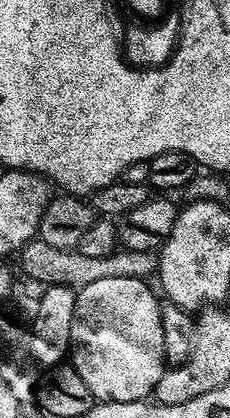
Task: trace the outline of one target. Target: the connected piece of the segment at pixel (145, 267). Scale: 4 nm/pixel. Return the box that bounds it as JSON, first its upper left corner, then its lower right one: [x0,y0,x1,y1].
[18,239,158,289]

